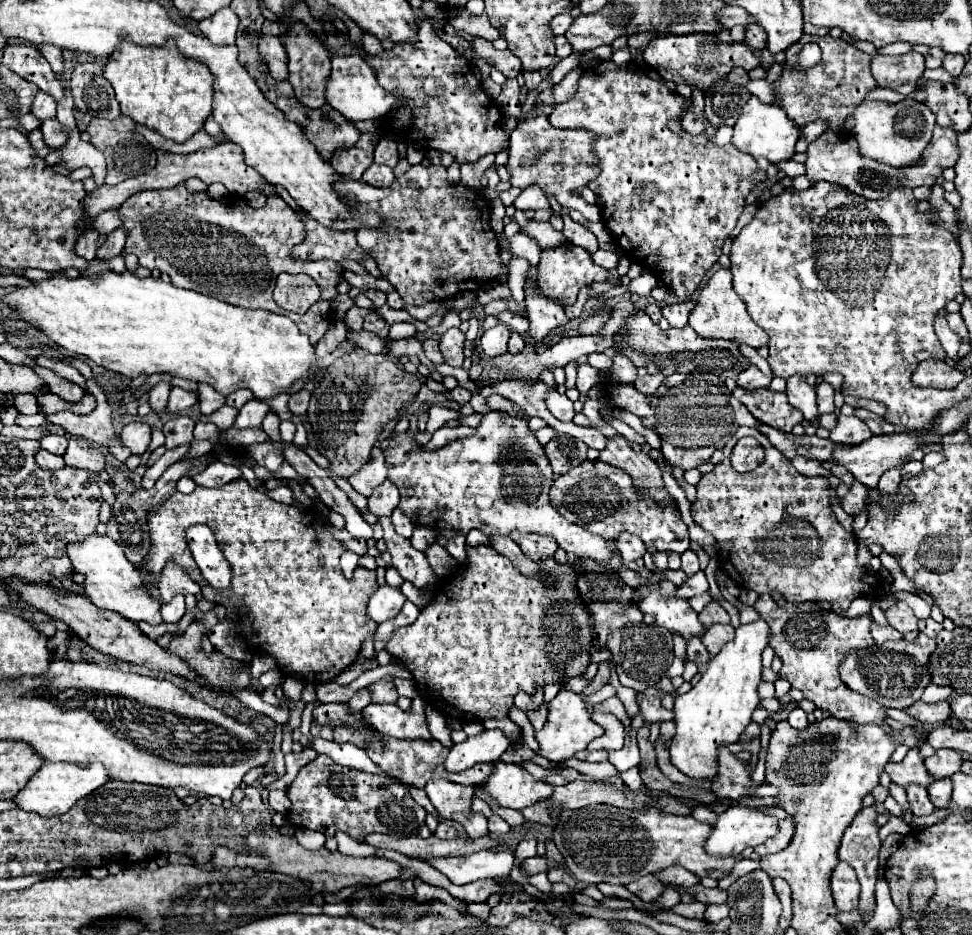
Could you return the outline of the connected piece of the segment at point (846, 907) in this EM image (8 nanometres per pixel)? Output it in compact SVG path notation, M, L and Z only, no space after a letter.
M837 863L831 873L831 893L839 911L853 911L859 897L859 881L855 869L847 863Z

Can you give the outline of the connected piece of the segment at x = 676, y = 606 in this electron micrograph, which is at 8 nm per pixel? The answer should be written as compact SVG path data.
M641 583L637 585L637 591L645 593L637 607L641 613L649 613L655 617L655 623L669 629L671 633L681 633L685 639L697 635L701 637L705 633L705 627L699 623L697 613L689 607L687 599L683 597L663 597L659 593L659 583Z

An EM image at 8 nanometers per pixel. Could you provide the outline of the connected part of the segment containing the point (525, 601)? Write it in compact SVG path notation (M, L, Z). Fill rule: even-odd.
M467 545L467 561L435 585L433 599L421 609L417 621L393 633L385 651L413 675L427 705L459 721L503 719L509 717L513 697L519 691L535 695L539 687L543 689L549 683L565 685L573 677L583 677L591 663L589 651L595 641L595 627L577 589L577 571L567 563L557 563L555 557L547 557L537 565L537 575L525 577L491 545Z

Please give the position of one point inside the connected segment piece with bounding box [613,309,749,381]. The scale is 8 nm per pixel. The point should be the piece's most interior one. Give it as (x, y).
(683, 351)

